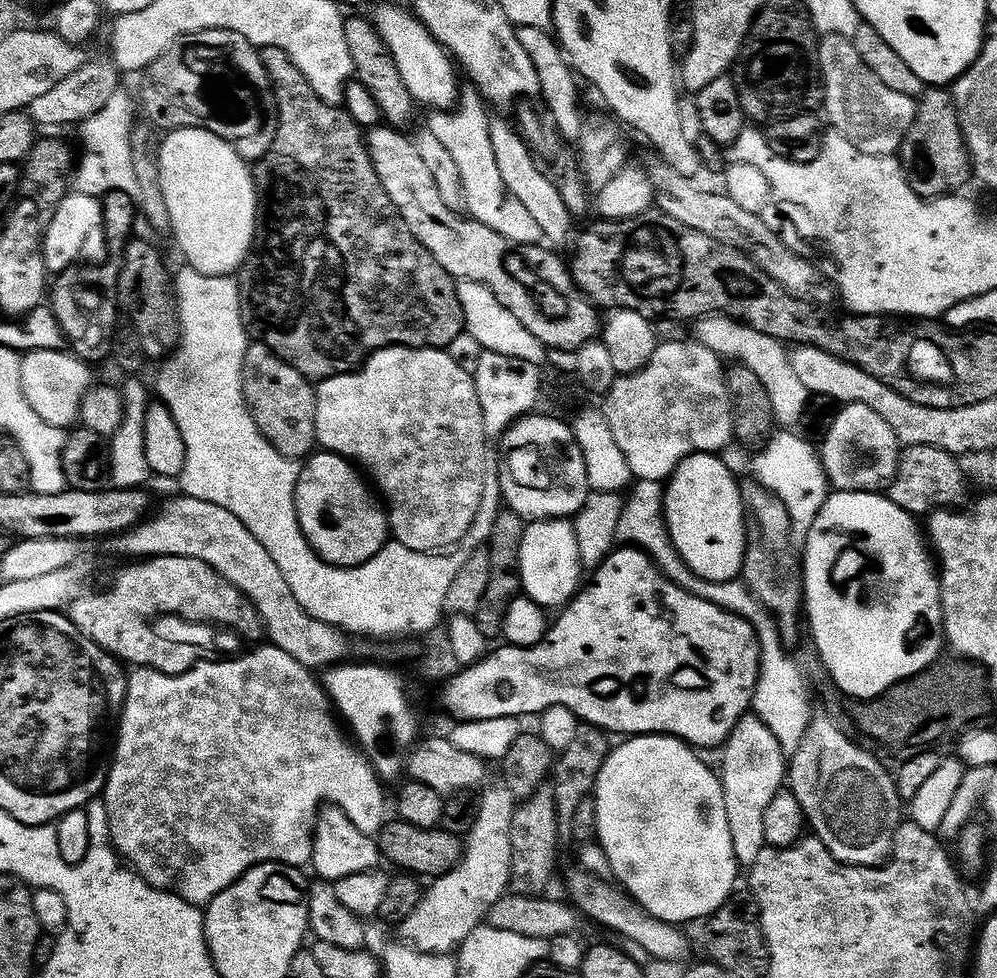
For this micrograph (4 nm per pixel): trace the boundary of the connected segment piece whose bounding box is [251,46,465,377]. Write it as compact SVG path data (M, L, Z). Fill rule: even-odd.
M266 46L259 49L259 53L262 66L268 75L268 85L272 87L272 96L276 100L276 132L272 136L270 150L266 150L266 154L262 154L262 158L255 161L254 167L251 169L252 183L256 186L256 224L294 224L294 230L298 236L312 236L312 238L324 240L324 282L316 282L306 292L300 292L300 298L294 304L282 304L282 320L278 320L278 324L270 332L264 332L259 343L265 344L271 352L278 354L278 358L282 358L287 364L294 366L294 370L298 370L306 377L313 375L312 343L315 340L320 348L333 343L332 348L336 353L329 360L324 356L320 356L316 360L316 364L320 368L324 368L328 364L327 371L332 374L345 367L344 356L348 360L357 359L356 361L359 361L365 354L377 352L380 348L391 348L393 344L400 344L404 348L447 349L452 346L448 344L454 343L459 338L460 332L462 336L465 331L462 306L458 302L456 293L456 280L449 272L442 270L442 266L438 266L438 262L434 262L434 254L430 254L430 250L426 250L426 246L422 246L422 242L418 242L418 238L414 238L414 234L410 234L410 226L406 226L406 222L402 222L402 214L398 214L394 202L390 202L390 194L386 194L386 190L382 190L382 182L378 182L378 174L372 165L372 155L368 152L365 137L360 137L360 128L356 125L355 118L350 113L343 112L343 107L322 102L322 98L318 98L318 94L314 94L310 82L306 82L302 70L298 70L298 66L294 66L292 59L281 48ZM320 292L344 292L344 296L320 296Z

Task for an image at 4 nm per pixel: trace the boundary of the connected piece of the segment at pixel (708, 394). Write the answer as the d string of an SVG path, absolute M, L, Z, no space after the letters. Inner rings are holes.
M688 338L688 340L668 340L665 344L664 341L657 343L655 350L650 354L650 358L645 362L644 366L636 372L617 375L615 382L610 386L610 390L603 393L602 400L604 400L604 404L602 403L602 411L606 422L610 426L610 434L614 434L614 442L618 442L618 450L622 450L622 458L626 458L626 462L636 480L667 481L672 471L680 465L685 456L691 456L693 452L719 453L721 451L719 448L726 447L728 440L731 441L733 439L732 403L726 390L724 369L725 365L722 363L721 357L710 351L706 346L702 346L694 338Z

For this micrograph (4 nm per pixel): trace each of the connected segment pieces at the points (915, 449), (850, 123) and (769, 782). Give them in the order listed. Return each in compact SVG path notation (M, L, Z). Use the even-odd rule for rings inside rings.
M909 444L901 447L896 472L892 475L892 481L886 485L888 500L894 502L894 506L902 506L902 510L912 513L917 518L937 510L952 510L963 505L960 503L964 500L964 472L956 460L959 459L953 453L933 444Z
M821 35L816 45L816 64L820 67L820 81L824 83L822 112L826 120L828 115L831 127L866 154L891 156L899 153L902 138L916 113L916 100L898 90L890 90L886 82L880 81L878 74L858 58L858 50L854 50L849 37Z
M745 714L734 726L734 730L730 730L728 739L722 745L723 752L724 757L720 760L718 775L726 802L726 822L730 825L730 842L734 846L737 865L751 866L758 858L758 853L766 847L762 834L762 818L766 818L766 806L770 806L774 794L781 791L785 783L786 752L780 747L778 738L774 738L771 730L754 714Z

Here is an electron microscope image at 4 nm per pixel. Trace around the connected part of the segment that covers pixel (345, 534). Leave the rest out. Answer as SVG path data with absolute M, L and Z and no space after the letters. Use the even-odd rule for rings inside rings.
M327 450L313 451L300 464L294 490L298 526L308 540L308 545L327 564L351 566L369 560L378 554L380 547L389 539L385 509L378 503L369 485L360 481L359 475L361 473L343 456Z

